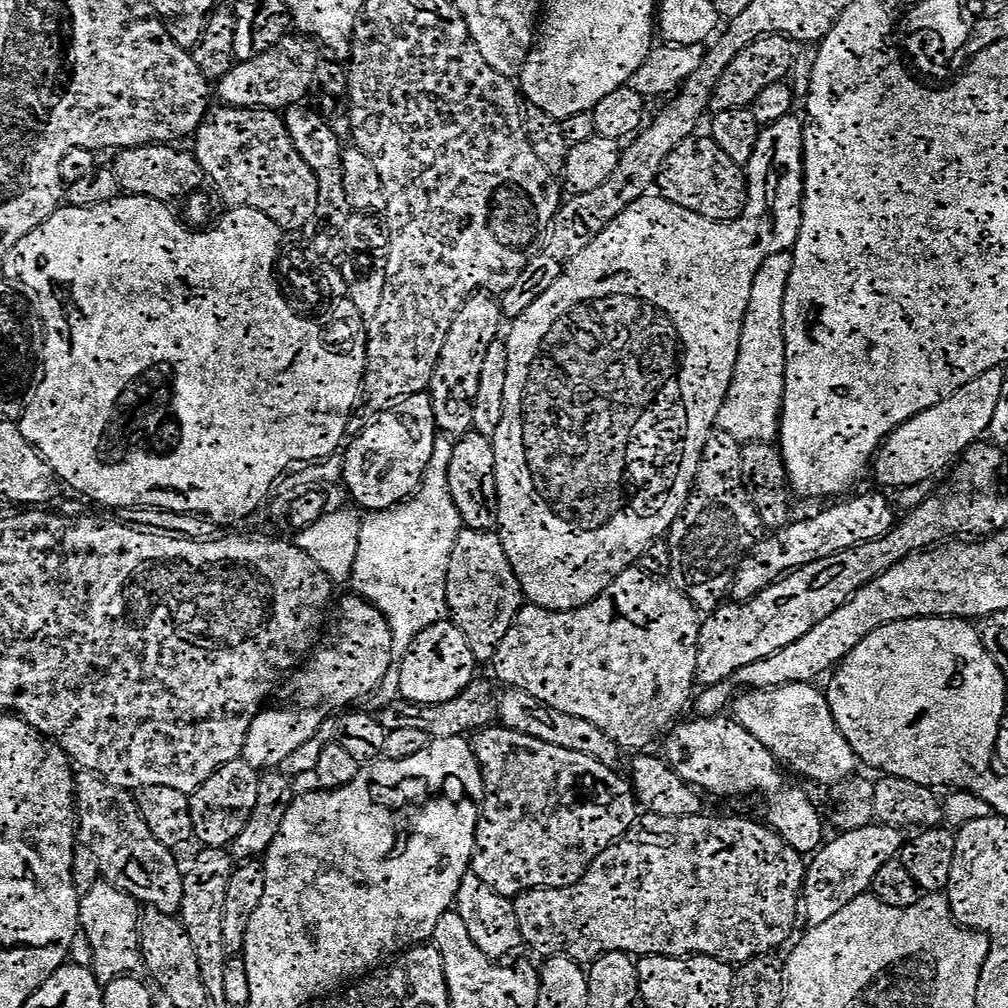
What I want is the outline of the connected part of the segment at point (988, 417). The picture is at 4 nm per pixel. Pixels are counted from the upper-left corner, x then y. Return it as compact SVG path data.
M1003 367L986 370L977 380L964 384L947 396L941 404L934 404L925 412L919 412L890 433L880 445L874 460L877 482L888 488L904 488L907 484L926 479L939 468L947 469L957 457L967 452L983 437L980 435L992 427L994 406L998 406L998 394L1002 394L1002 382L1006 378L1004 371Z

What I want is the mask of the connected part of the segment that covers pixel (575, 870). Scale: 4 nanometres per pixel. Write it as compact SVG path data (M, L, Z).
M503 726L481 728L473 740L470 748L480 764L484 798L470 870L503 896L515 898L525 889L581 880L594 858L620 840L638 819L638 797L633 785L600 760Z

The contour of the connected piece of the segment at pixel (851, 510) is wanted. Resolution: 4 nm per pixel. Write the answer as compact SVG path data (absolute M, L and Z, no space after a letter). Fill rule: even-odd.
M866 492L848 499L837 501L833 503L836 505L810 518L795 519L786 527L773 531L769 535L770 538L766 536L758 540L753 551L740 560L734 573L736 591L742 595L739 597L753 598L766 587L789 572L808 564L809 561L821 560L832 553L855 547L854 532L862 532L864 533L862 535L868 538L879 538L889 531L894 514L888 510L888 500L884 495L878 492Z

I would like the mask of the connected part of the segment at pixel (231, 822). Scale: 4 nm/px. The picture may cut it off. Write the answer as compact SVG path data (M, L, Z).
M243 758L226 762L202 786L191 793L192 830L195 839L204 846L227 849L246 828L254 805L258 802L261 773Z

